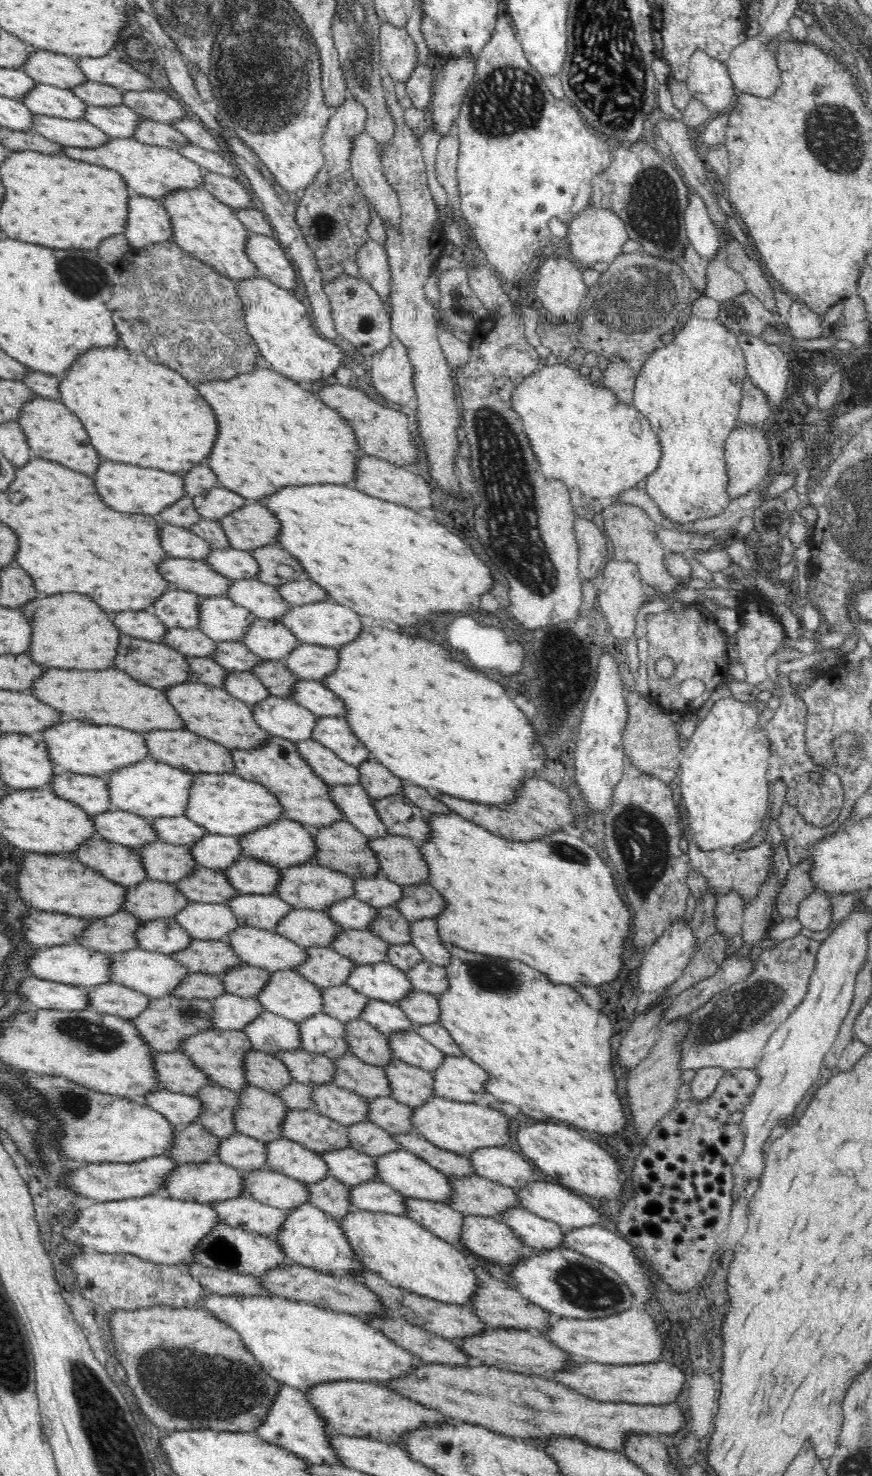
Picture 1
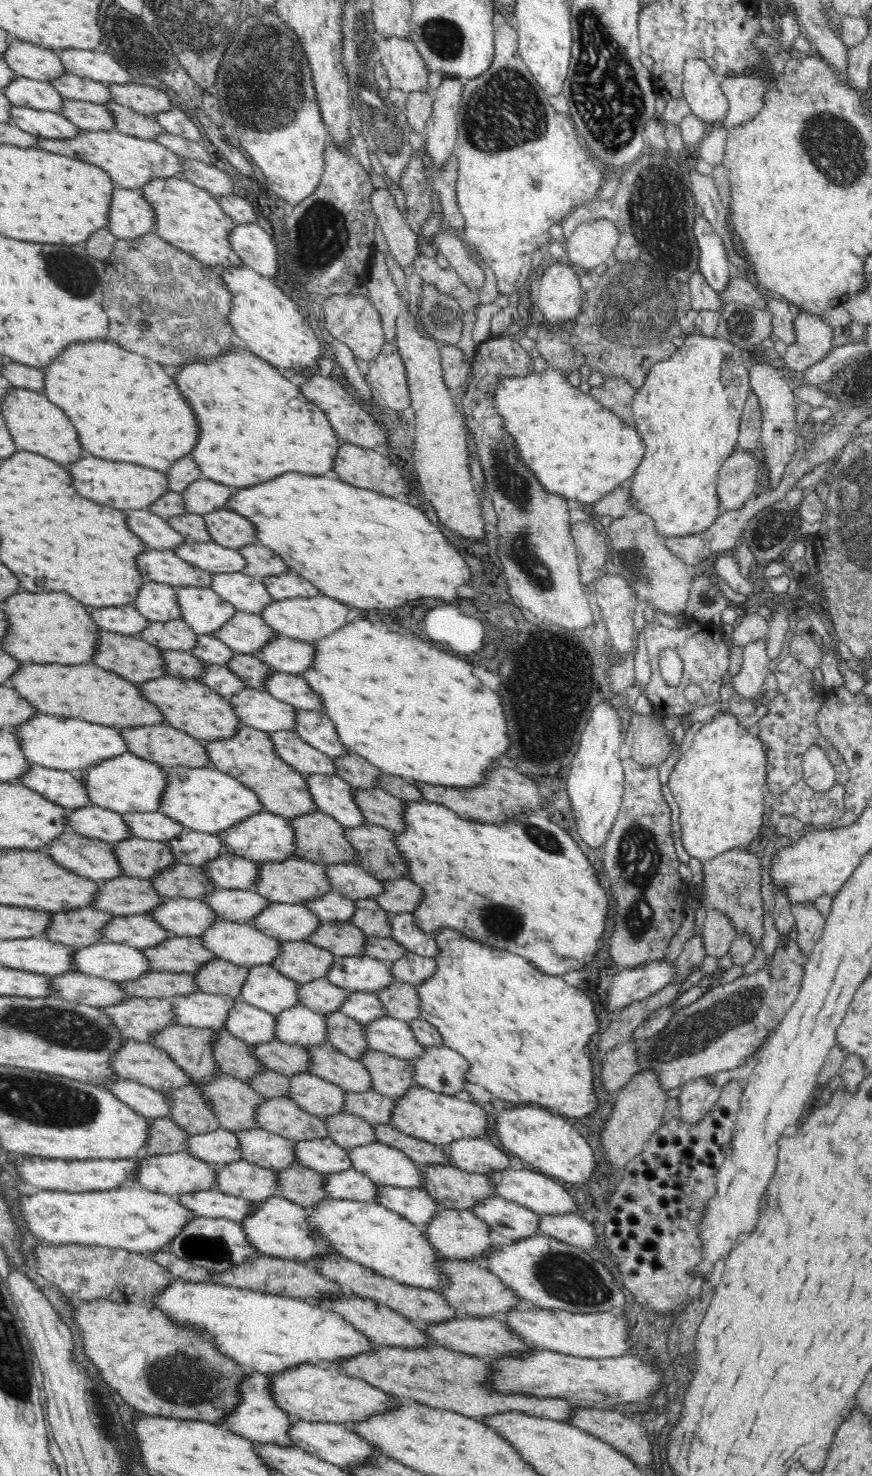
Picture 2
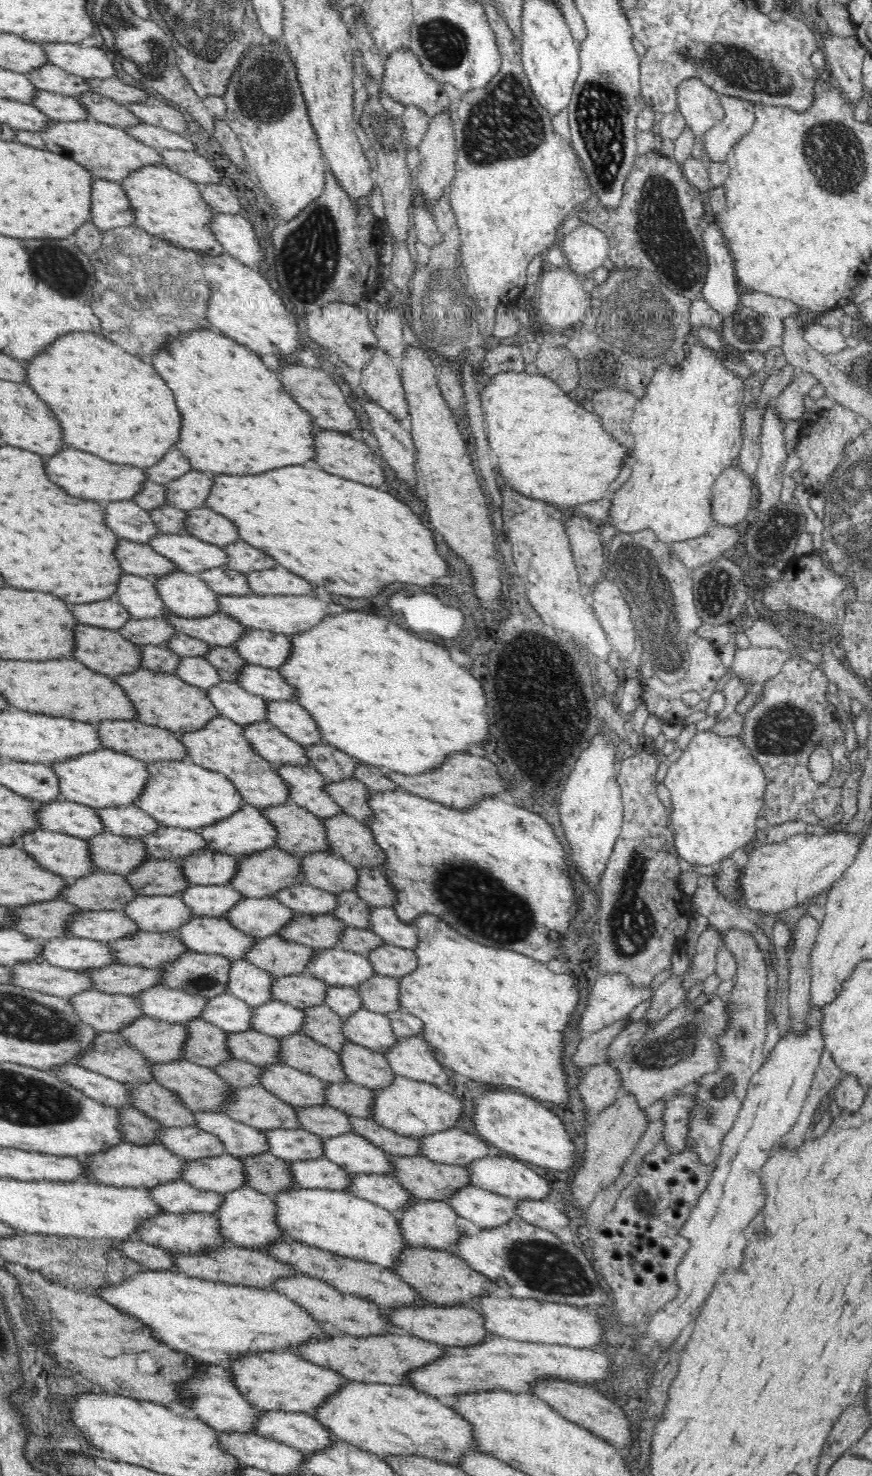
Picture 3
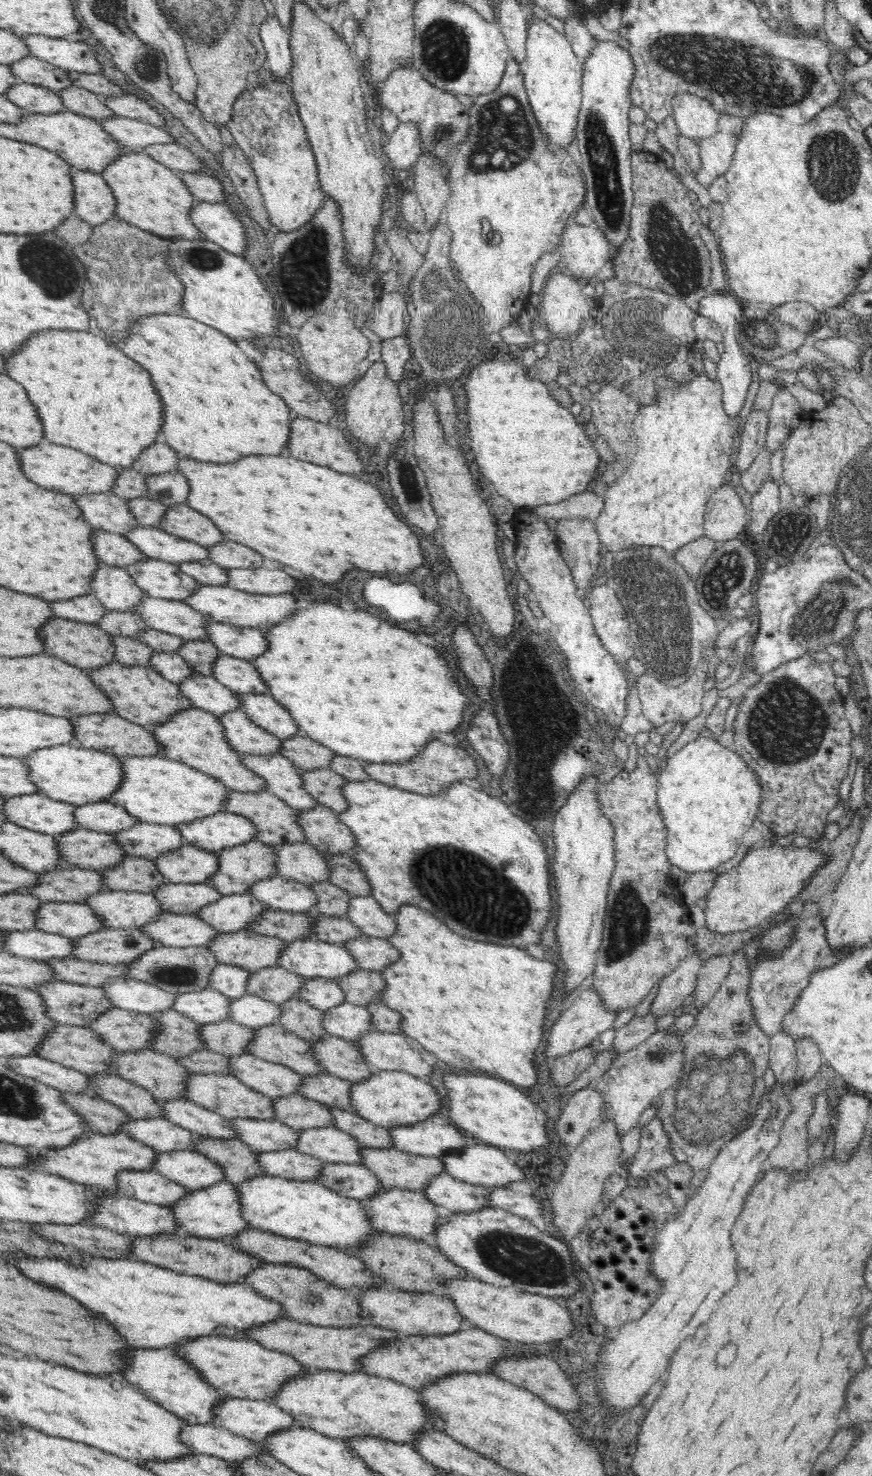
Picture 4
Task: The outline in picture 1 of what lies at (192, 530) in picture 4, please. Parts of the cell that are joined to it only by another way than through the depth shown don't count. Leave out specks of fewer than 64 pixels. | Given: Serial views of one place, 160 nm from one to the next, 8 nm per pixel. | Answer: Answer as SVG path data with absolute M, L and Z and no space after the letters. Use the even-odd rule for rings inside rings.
M251 501L216 523L223 529L229 546L243 551L276 544L280 529L279 521L272 512L262 503Z

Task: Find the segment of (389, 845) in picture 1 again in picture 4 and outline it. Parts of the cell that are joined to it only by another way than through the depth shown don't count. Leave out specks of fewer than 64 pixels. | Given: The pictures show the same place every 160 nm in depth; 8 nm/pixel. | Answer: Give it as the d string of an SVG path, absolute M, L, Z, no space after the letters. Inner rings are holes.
M316 805L314 808L295 810L296 823L304 831L305 841L327 854L349 854L354 848L354 835L336 817L335 811Z

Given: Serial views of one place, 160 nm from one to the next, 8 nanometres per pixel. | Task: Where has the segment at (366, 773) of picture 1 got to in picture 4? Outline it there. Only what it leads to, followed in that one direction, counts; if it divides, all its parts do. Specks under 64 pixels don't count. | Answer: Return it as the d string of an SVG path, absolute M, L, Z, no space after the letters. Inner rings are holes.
M302 734L280 739L280 750L277 754L288 758L294 767L302 771L327 768L332 756L336 755L330 748L315 743Z

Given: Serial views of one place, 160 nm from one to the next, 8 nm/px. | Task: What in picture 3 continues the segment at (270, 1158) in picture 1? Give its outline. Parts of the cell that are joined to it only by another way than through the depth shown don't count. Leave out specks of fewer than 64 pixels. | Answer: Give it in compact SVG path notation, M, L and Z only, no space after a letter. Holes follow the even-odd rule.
M206 1110L192 1111L194 1126L216 1135L224 1143L225 1155L231 1155L240 1159L268 1153L266 1137L262 1131L247 1124L231 1119L228 1115Z

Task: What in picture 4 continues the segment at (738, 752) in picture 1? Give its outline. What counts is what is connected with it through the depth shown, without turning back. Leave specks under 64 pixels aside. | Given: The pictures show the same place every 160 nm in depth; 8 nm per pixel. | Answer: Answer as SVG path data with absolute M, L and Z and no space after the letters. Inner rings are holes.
M702 735L688 742L667 760L664 770L657 777L656 803L666 825L666 858L669 864L691 876L697 872L714 871L722 863L733 859L742 836L757 818L761 800L758 777L732 748L724 748L717 740Z

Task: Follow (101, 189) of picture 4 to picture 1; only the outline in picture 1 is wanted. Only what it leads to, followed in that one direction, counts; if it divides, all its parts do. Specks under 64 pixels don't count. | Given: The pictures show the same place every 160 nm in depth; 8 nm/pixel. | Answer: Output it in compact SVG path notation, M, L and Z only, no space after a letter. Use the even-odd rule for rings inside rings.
M128 198L124 236L132 249L141 249L150 243L171 242L172 232L170 217L159 199Z

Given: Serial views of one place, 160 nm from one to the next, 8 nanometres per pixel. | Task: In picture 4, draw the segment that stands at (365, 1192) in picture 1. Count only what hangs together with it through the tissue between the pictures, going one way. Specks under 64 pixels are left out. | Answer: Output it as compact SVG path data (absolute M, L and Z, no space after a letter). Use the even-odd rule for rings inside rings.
M295 1149L256 1151L255 1158L265 1174L289 1180L312 1181L320 1172L319 1159L302 1155Z

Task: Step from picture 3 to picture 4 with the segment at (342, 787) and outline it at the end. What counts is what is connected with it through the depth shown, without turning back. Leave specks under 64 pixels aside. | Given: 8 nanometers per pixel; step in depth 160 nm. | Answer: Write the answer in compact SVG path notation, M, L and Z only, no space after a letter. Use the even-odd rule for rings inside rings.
M314 768L300 771L302 787L306 793L316 799L316 804L342 812L348 808L348 802L342 795L340 786L347 781L343 776L334 773L330 768Z

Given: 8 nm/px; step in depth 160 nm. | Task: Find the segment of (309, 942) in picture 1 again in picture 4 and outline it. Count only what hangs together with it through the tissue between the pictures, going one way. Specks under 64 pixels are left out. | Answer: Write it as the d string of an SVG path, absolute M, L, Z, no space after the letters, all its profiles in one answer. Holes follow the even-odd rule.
M248 893L221 896L216 903L192 913L204 924L214 928L218 933L247 931L250 922L258 920L258 916L266 910L264 904Z

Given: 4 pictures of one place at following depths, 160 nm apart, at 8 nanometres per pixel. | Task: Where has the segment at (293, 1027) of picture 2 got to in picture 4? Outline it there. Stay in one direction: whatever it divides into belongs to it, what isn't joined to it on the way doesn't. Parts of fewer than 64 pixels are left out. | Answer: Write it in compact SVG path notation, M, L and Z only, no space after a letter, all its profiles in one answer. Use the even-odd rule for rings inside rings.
M248 993L242 994L240 997L232 999L230 1002L230 1021L251 1029L258 1028L258 1026L268 1026L268 1024L278 1024L276 1020L281 1014L278 1005Z

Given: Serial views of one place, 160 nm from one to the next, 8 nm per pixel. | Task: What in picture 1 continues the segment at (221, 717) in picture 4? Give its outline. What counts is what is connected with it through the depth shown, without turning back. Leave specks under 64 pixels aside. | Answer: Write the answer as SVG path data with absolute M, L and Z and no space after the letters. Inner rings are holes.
M298 740L298 742L292 742L296 745L300 757L310 765L312 773L316 776L319 776L327 785L334 784L356 784L358 785L358 780L360 780L360 773L356 769L355 765L348 764L347 762L342 761L334 754L330 749L322 746L322 744L312 740Z

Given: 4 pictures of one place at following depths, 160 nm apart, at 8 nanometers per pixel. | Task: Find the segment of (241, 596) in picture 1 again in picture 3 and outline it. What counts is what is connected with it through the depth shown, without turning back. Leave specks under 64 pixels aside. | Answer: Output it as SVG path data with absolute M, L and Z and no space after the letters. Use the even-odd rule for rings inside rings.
M225 566L206 568L197 574L217 595L242 596L251 592L246 575Z

